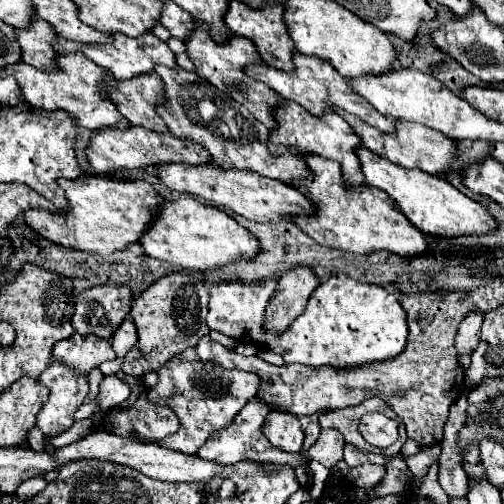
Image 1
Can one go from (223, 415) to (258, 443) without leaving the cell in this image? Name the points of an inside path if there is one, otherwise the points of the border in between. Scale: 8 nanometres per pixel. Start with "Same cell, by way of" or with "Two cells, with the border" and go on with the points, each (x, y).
Two cells, with the border (201, 448), (209, 441), (209, 437), (221, 433), (222, 430), (230, 426), (236, 414), (252, 398), (256, 397)

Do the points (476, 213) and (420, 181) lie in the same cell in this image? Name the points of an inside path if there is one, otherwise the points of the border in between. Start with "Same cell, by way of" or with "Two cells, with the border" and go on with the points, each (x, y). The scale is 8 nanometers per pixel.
Same cell, by way of (445, 213)

